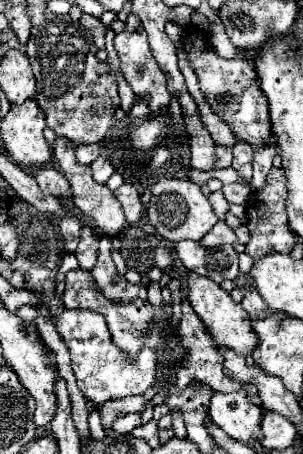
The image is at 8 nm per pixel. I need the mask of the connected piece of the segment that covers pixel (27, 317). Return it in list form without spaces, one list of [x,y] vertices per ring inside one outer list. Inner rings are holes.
[[[24,304],[16,310],[16,316],[20,316],[28,328],[36,328],[36,314],[38,314],[36,308],[30,304]]]

